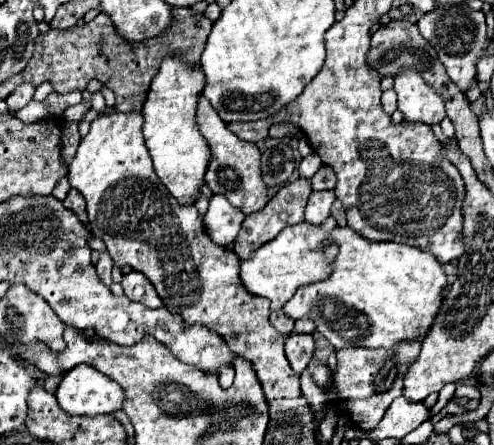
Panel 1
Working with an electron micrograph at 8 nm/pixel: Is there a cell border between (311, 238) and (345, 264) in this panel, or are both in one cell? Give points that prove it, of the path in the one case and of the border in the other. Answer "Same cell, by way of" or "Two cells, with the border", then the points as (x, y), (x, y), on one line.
Two cells, with the border (294, 294), (302, 286), (323, 282), (332, 275), (334, 262), (339, 254), (339, 246), (335, 243), (335, 239), (331, 237), (331, 233), (339, 226)

